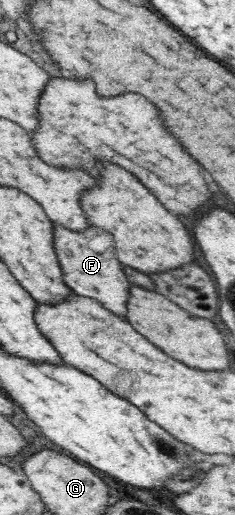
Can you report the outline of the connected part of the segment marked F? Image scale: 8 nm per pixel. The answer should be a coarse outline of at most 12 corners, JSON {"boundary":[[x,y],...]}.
{"boundary":[[54,223],[54,250],[74,293],[127,318],[114,237]]}

